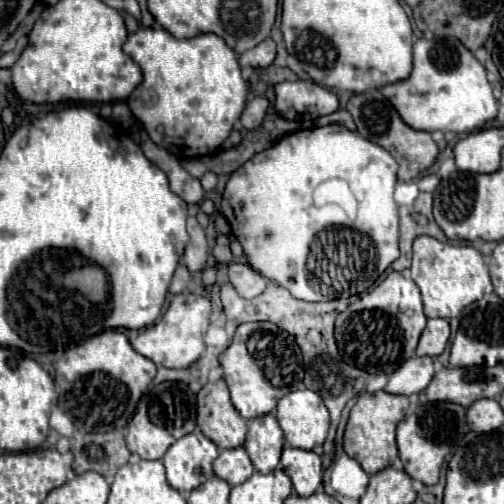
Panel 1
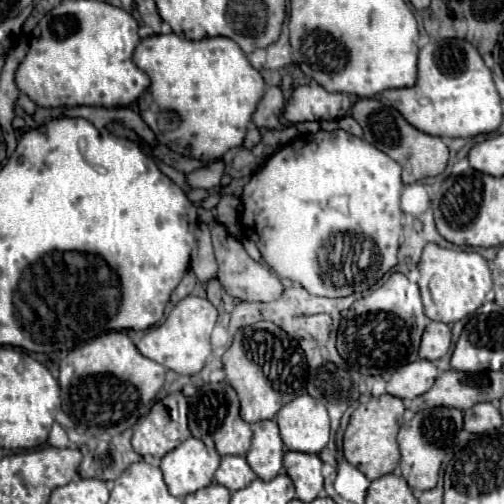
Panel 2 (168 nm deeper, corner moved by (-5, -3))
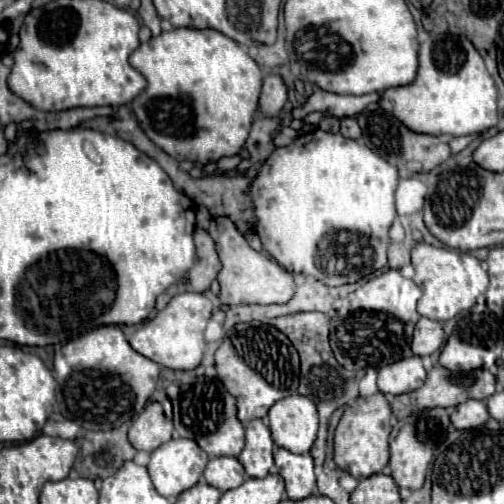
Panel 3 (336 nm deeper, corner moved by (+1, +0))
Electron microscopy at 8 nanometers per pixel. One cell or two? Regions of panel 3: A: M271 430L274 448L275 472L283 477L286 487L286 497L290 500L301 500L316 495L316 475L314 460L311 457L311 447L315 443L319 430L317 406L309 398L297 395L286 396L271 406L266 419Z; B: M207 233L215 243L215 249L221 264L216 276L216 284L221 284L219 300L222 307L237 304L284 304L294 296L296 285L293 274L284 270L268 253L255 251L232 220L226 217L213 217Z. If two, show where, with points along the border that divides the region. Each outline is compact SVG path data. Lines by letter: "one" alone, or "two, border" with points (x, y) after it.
A: two, border (274, 445), (285, 447), (295, 453), (309, 453)
B: one

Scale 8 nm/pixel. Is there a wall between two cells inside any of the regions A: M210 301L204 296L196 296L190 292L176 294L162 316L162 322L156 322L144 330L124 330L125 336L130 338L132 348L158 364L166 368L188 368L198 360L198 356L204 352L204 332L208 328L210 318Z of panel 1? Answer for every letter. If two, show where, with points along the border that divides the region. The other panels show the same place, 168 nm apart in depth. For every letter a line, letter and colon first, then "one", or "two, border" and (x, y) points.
A: one

